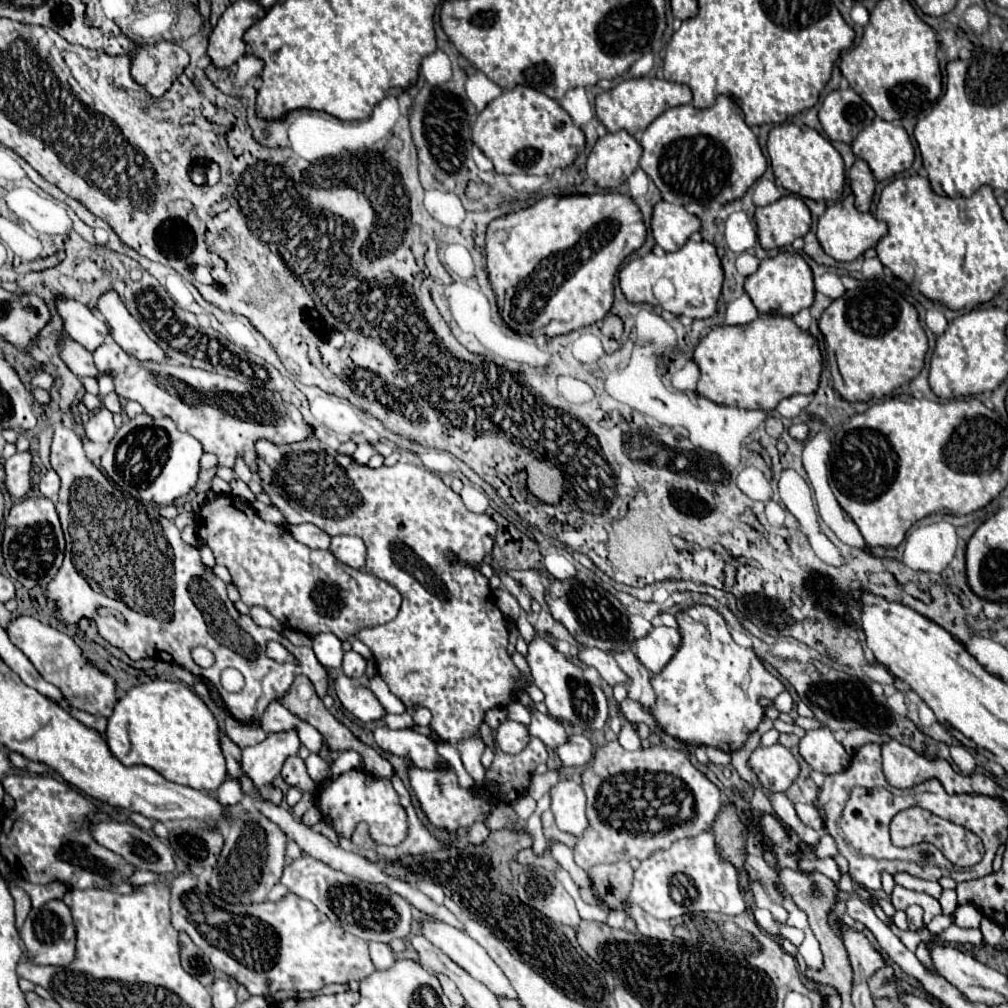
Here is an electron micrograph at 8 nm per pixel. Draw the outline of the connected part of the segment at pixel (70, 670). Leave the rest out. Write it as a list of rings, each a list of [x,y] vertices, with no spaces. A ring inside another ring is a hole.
[[[17,617],[9,629],[7,635],[11,643],[25,653],[25,657],[35,665],[35,669],[41,673],[41,677],[47,683],[53,683],[63,691],[63,695],[71,701],[75,709],[81,709],[91,715],[111,717],[113,707],[117,703],[117,691],[115,691],[115,679],[99,671],[95,665],[89,663],[89,659],[83,655],[79,645],[65,633],[43,625],[41,621],[33,617]]]

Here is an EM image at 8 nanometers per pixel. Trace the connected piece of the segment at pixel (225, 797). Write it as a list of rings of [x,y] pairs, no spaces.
[[[231,777],[217,789],[217,799],[219,799],[219,803],[223,803],[223,807],[233,807],[233,805],[239,803],[243,797],[245,797],[245,795],[243,795],[239,783],[235,783]]]

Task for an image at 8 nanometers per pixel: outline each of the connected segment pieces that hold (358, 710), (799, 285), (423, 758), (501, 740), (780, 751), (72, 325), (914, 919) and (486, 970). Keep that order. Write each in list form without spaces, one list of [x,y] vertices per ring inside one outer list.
[[[339,675],[335,681],[335,689],[343,707],[363,723],[379,721],[387,715],[387,711],[381,707],[373,691],[361,679],[349,679]]]
[[[781,251],[775,257],[763,259],[759,269],[745,279],[745,291],[761,313],[779,313],[787,317],[799,313],[805,307],[811,307],[815,299],[811,267],[795,251]]]
[[[377,727],[375,729],[375,743],[391,755],[403,757],[405,761],[413,763],[419,769],[427,771],[447,771],[451,769],[449,761],[445,761],[433,741],[429,741],[425,735],[405,729],[405,731],[393,731],[389,727]]]
[[[505,721],[497,729],[497,745],[503,753],[515,755],[523,751],[523,747],[527,745],[527,739],[529,739],[529,729],[521,723]]]
[[[779,743],[771,747],[757,747],[747,765],[757,775],[759,783],[769,791],[787,791],[799,775],[797,759]]]
[[[59,299],[57,311],[65,319],[65,331],[69,337],[73,337],[87,351],[95,353],[95,349],[109,337],[109,325],[85,305],[71,299]]]
[[[907,907],[907,923],[911,931],[917,931],[919,927],[923,927],[923,909],[921,907]]]
[[[425,921],[425,923],[421,923],[421,931],[423,931],[423,935],[425,935],[435,947],[439,947],[451,961],[455,961],[461,969],[465,969],[473,979],[477,979],[479,983],[483,983],[493,995],[505,997],[505,999],[517,999],[517,993],[515,993],[515,989],[511,987],[511,983],[509,983],[509,979],[505,977],[505,973],[497,967],[497,963],[489,957],[489,953],[487,953],[477,941],[473,941],[469,935],[465,935],[463,931],[453,929],[453,927],[447,925],[447,923],[435,923],[435,921]]]

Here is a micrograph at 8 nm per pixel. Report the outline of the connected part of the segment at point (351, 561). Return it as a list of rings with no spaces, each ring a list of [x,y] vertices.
[[[339,535],[339,537],[331,537],[331,547],[329,551],[345,565],[353,567],[353,569],[363,569],[365,565],[365,543],[359,537],[353,535]]]

